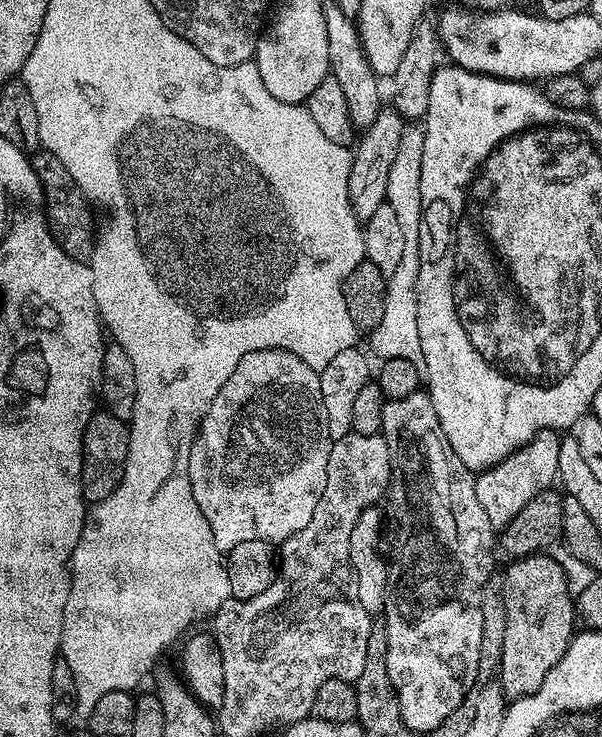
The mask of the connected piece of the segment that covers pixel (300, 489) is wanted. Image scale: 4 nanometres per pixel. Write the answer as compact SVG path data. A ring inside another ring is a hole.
M281 348L258 350L254 354L246 354L246 358L242 358L242 362L238 362L234 374L230 374L230 378L226 378L226 382L222 386L222 390L218 390L214 402L210 402L204 415L204 421L200 424L198 447L194 446L190 450L188 473L194 502L198 502L198 510L202 510L206 522L210 522L210 534L214 534L216 549L222 554L226 554L230 550L234 550L234 546L238 546L238 542L254 542L255 540L282 542L286 538L298 534L298 530L302 530L302 526L306 526L306 522L310 522L310 518L314 518L314 510L322 498L322 490L326 490L326 466L330 462L332 442L328 433L326 410L322 402L322 382L319 371L306 366L306 362L302 362L302 358Z

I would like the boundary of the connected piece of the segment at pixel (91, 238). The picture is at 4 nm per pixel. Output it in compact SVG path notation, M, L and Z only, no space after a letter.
M40 150L31 157L34 174L38 174L38 182L44 191L44 213L48 216L48 229L58 246L70 254L70 258L91 261L98 235L98 220L92 217L93 205L87 196L84 195L74 178L70 178L70 173L54 154Z

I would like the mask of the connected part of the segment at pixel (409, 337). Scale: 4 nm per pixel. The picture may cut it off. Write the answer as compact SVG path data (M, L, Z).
M408 126L404 129L404 137L398 150L398 158L394 158L390 166L390 178L386 182L386 202L394 206L394 214L398 214L398 223L402 226L402 238L406 242L402 254L402 262L397 268L387 273L388 293L384 299L382 322L371 329L373 357L380 356L381 361L390 358L406 358L422 374L426 373L426 358L422 358L422 346L418 342L418 266L420 265L420 219L424 213L422 202L422 146L424 145L424 129L420 126Z

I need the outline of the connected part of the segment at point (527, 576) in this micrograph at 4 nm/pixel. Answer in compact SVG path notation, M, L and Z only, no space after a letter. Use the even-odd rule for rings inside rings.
M552 554L522 556L502 572L504 605L506 606L506 638L498 649L500 691L509 701L534 694L546 674L558 666L566 654L578 624L574 592L568 589L568 576Z

